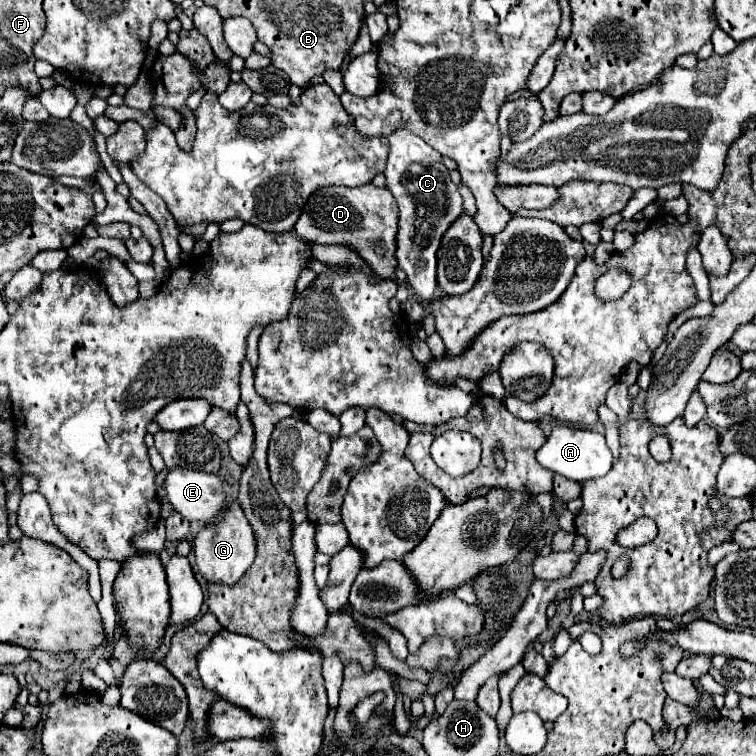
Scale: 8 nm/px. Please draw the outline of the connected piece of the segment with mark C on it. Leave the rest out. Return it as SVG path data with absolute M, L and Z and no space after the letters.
M397 129L389 137L389 157L383 175L387 177L387 189L393 193L399 205L399 233L395 259L399 269L407 273L413 295L429 303L437 289L437 249L443 233L463 213L463 201L459 187L451 181L447 167L441 163L441 155L409 129Z

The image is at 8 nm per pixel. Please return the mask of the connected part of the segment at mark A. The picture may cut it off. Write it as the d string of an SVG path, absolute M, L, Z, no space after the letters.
M559 425L551 431L543 449L537 451L537 461L545 469L549 469L557 475L573 479L577 483L585 483L589 479L607 475L613 465L613 455L611 455L611 449L607 447L605 437L601 433L591 431L591 429L577 429L577 427L569 427L569 425Z

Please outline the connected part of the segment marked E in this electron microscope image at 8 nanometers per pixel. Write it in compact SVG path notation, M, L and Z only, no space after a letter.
M187 467L167 469L165 491L175 511L189 521L211 523L225 509L223 483L217 475Z

